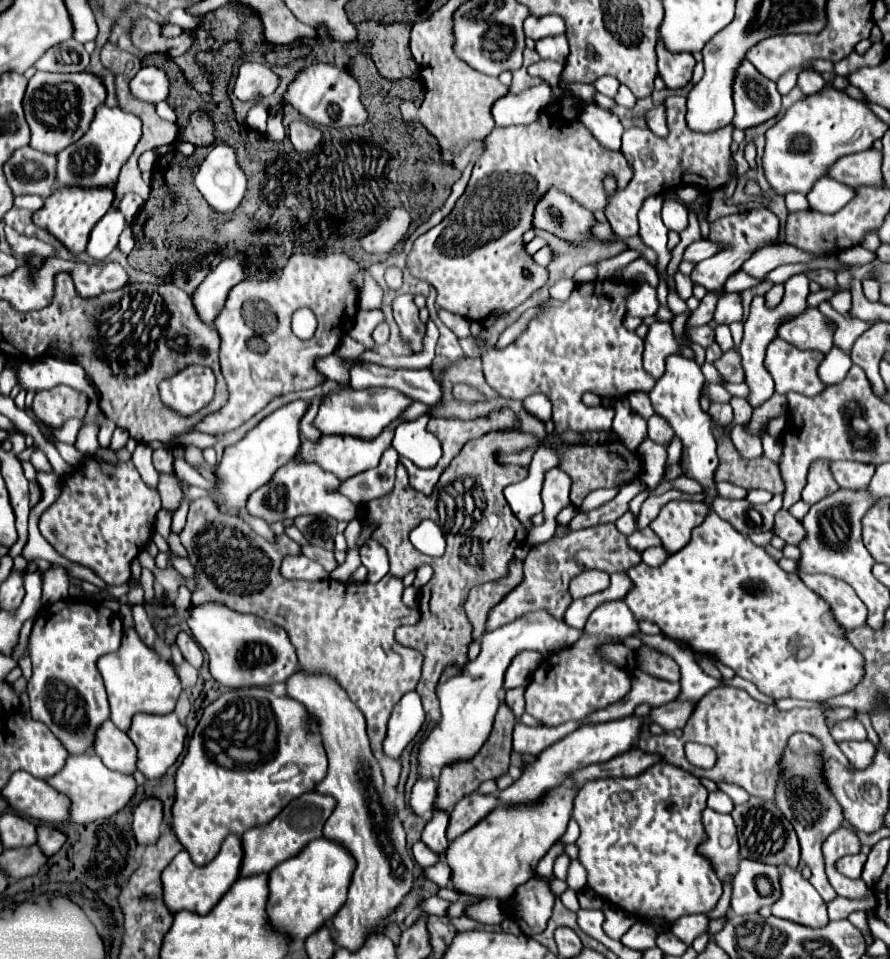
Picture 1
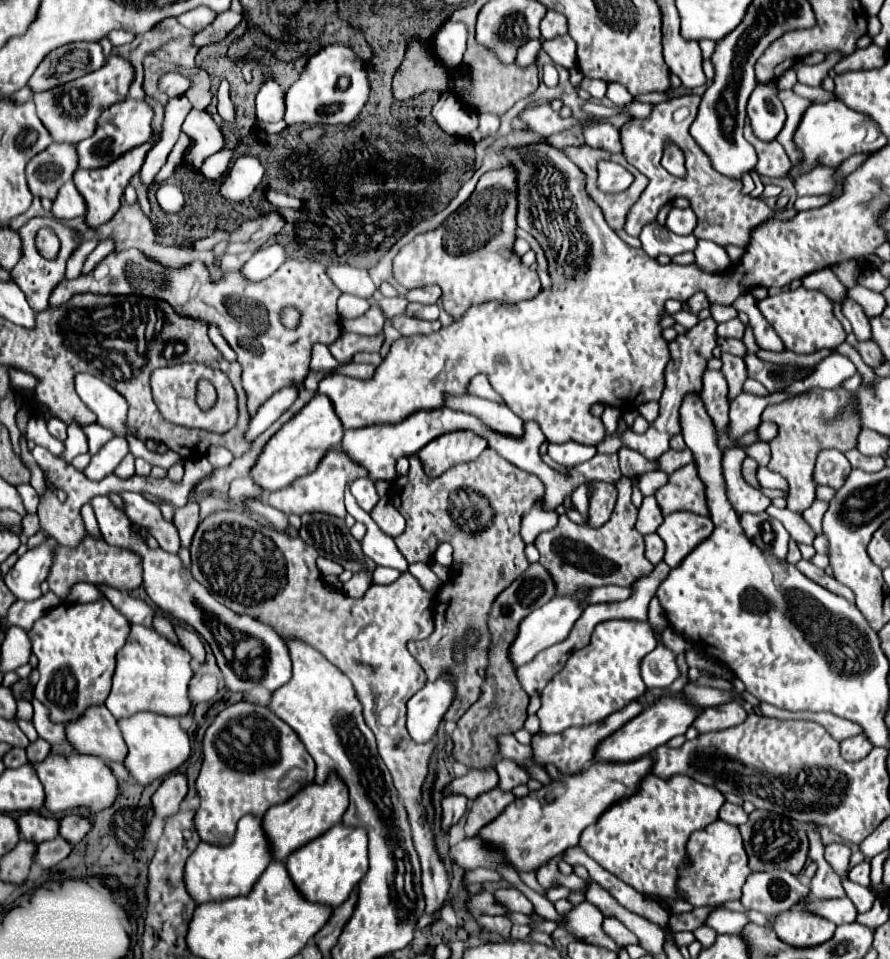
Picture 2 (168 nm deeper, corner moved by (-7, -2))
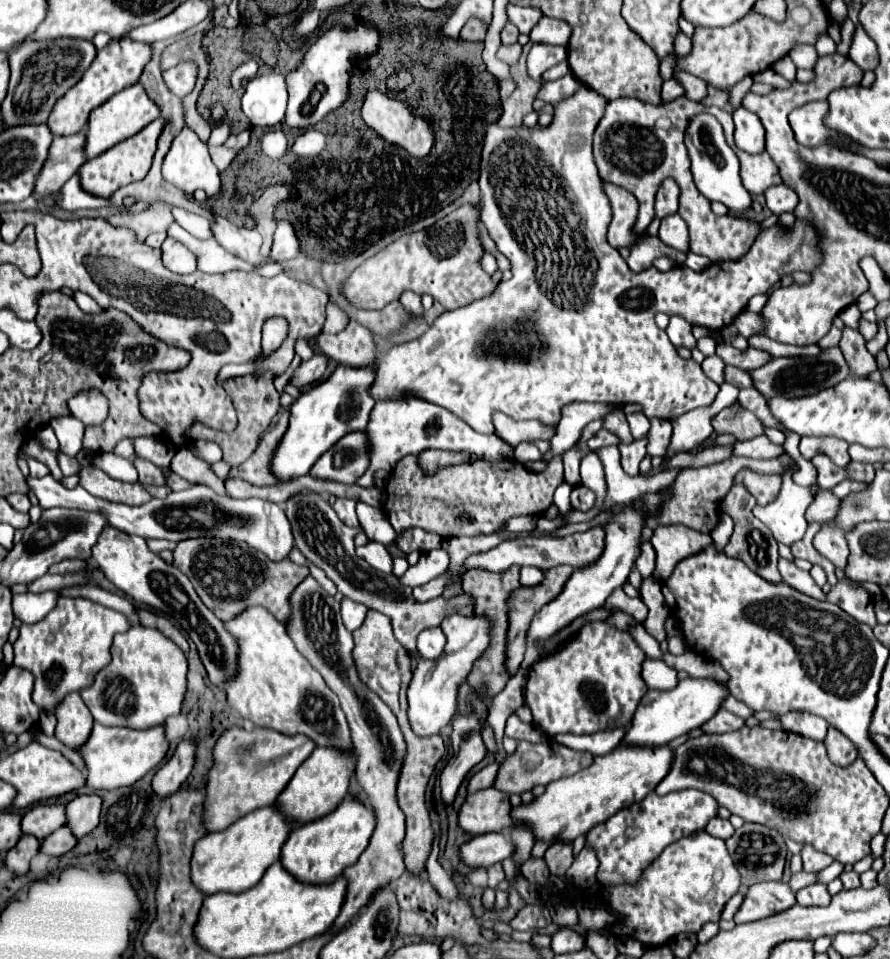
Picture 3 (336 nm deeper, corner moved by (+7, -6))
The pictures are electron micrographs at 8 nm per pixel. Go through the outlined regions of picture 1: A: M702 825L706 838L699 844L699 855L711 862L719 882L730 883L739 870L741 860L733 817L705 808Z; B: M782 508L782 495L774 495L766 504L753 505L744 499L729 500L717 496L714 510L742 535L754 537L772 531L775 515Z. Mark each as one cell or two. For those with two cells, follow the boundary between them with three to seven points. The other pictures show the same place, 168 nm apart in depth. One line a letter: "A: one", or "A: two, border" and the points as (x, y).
A: one
B: one

